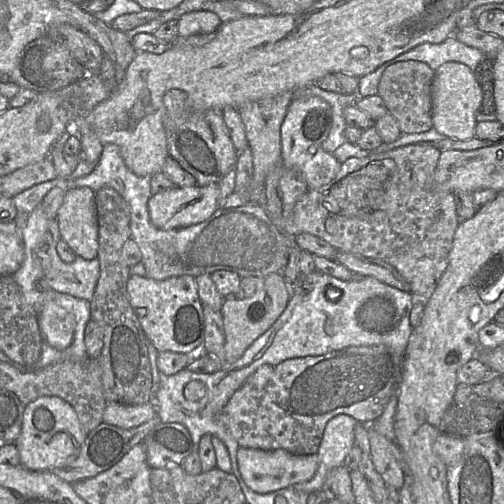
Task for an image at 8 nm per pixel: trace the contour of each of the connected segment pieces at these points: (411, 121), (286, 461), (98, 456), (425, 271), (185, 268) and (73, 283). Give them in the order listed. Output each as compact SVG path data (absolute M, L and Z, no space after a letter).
M417 60L396 62L389 65L380 77L378 93L387 109L398 123L401 133L422 133L433 127L431 85L435 70Z
M240 447L237 452L237 462L246 485L259 494L267 494L309 481L314 477L319 466L317 453L300 455L284 449L261 450Z
M158 416L130 429L122 429L102 422L87 435L85 442L75 456L48 471L69 483L95 477L119 462L131 448L141 443L148 433L150 433L159 423L161 422Z
M419 144L399 147L365 158L349 158L341 163L335 178L319 190L307 190L296 202L284 232L292 238L298 234L314 235L338 251L382 260L393 266L411 285L410 321L415 328L448 264L454 234L459 225L453 194L438 191L434 172L440 151Z
M105 144L96 167L88 175L74 180L71 180L71 178L55 179L40 183L21 192L12 199L18 212L30 214L56 186L67 187L67 189L88 187L94 192L103 187L115 189L130 207L130 239L134 240L140 248L141 263L145 267L146 277L155 280L165 280L182 275L197 277L202 274L212 274L218 270L235 272L241 278L256 277L260 279L271 273L282 273L288 263L291 240L274 226L263 208L252 203L245 203L243 206L230 209L218 208L210 218L201 223L183 228L162 230L155 227L149 217L148 200L153 195L150 180L151 176L138 176L126 166L117 145Z
M59 255L49 256L51 258L52 268L49 272L45 271L49 279L44 280L48 283L50 289L90 302L93 299L97 281L100 275L99 260L97 258L85 260L77 256L72 263L65 263L61 260Z

